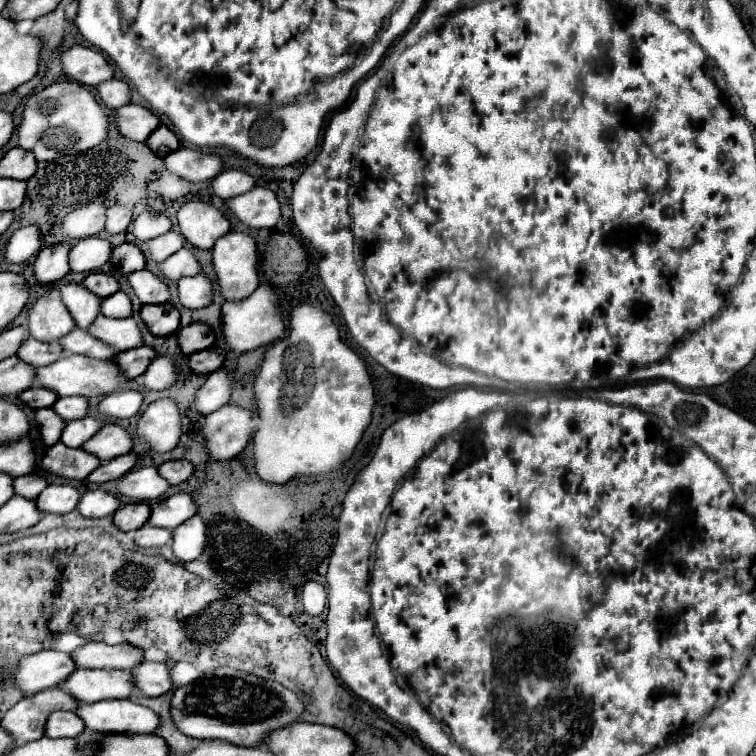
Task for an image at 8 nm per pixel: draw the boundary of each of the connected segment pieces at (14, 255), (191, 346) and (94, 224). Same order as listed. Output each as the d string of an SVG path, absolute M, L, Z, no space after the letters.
M36 226L20 228L12 234L12 238L6 244L6 260L8 262L24 262L30 256L38 254L42 248L40 230Z
M192 322L186 328L178 330L178 342L184 354L194 354L200 350L206 350L214 344L216 336L212 328L204 322Z
M84 204L78 206L76 210L72 210L66 218L64 218L64 234L72 240L72 238L88 238L88 236L96 236L104 230L106 226L106 208L102 204Z

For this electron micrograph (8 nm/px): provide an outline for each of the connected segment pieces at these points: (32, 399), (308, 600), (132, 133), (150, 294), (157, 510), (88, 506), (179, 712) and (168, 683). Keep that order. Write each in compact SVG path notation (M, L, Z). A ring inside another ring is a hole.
M30 388L20 394L20 400L26 402L30 408L50 408L58 400L58 394L48 388Z
M308 580L304 584L304 590L302 590L302 604L304 604L304 610L312 616L320 614L324 610L324 604L326 604L326 590L322 584L314 582L314 580Z
M128 104L116 110L116 124L126 138L134 142L146 142L148 134L152 134L160 126L160 118L144 106Z
M146 268L128 274L128 282L142 304L164 304L170 300L168 284Z
M178 492L178 494L168 496L166 500L152 504L152 516L150 516L148 524L174 530L176 526L180 526L182 522L192 518L196 512L198 512L198 508L196 508L194 498L188 492Z
M102 488L88 490L86 494L82 494L78 502L78 510L86 518L104 518L114 514L118 508L120 508L120 500Z
M228 666L216 668L214 674L206 674L188 686L176 688L172 696L172 718L180 732L196 740L224 740L236 746L250 746L250 748L264 746L266 734L292 726L294 722L300 722L302 712L304 712L304 704L300 702L300 698L292 690L284 688L280 682L264 680L260 676L246 674L242 670L234 670Z
M142 662L132 670L136 688L144 696L162 696L174 688L170 668L162 662Z

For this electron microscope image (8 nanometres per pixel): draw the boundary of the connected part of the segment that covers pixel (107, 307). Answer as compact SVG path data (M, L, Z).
M118 290L116 294L102 300L102 314L108 318L130 318L132 302L122 290Z

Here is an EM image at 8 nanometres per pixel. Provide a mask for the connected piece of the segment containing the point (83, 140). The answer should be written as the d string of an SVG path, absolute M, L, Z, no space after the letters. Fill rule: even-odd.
M56 82L26 100L22 124L18 126L20 148L34 152L38 160L54 160L68 154L86 152L108 138L110 118L94 94L78 82Z

